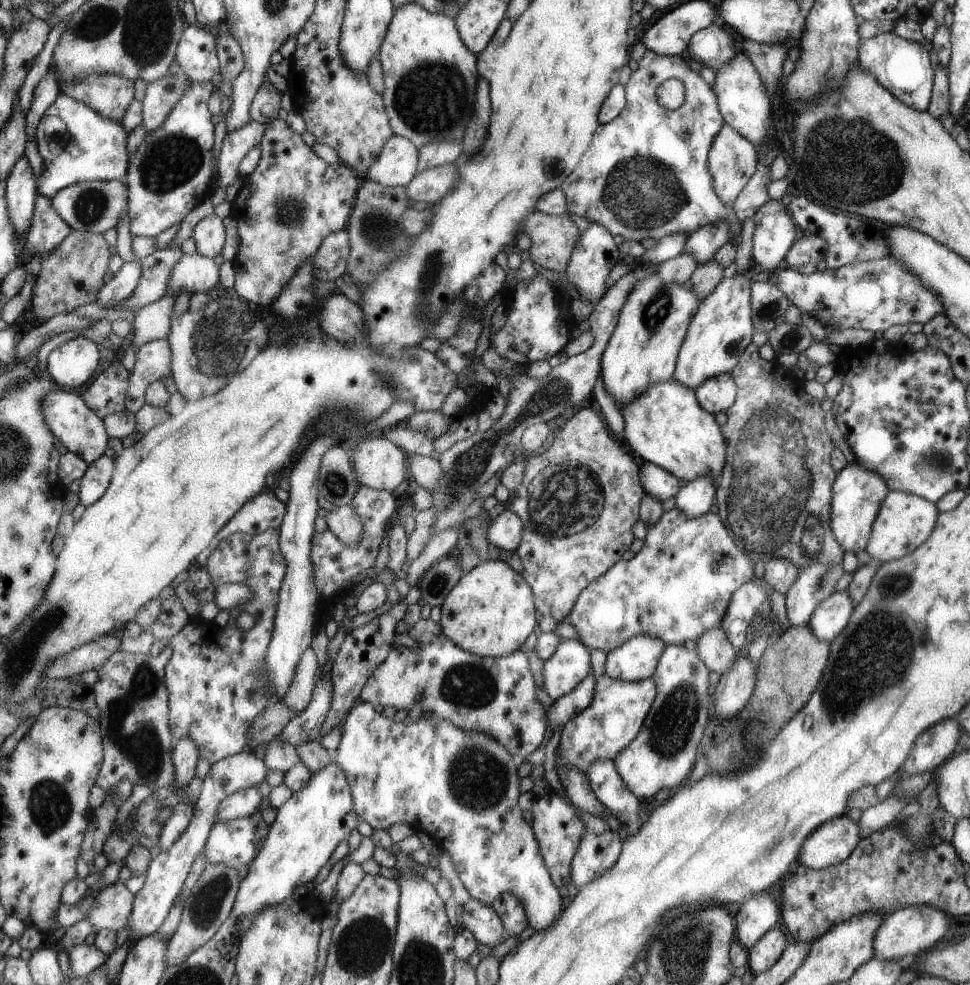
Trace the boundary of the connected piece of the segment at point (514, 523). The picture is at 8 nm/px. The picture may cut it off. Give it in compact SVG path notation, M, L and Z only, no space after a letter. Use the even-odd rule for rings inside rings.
M505 509L493 518L488 526L489 542L502 550L516 551L520 547L524 534L524 522L514 511Z

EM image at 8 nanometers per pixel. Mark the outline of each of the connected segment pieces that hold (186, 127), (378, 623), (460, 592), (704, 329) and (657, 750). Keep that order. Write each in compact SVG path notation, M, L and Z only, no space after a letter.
M217 81L193 82L179 104L171 110L167 121L159 129L150 131L144 142L131 156L130 169L125 179L129 187L130 231L133 237L157 237L162 230L178 224L192 208L202 203L204 196L212 192L214 186L214 160L212 160L212 144L214 144L214 124L210 120L208 98L218 91Z
M401 599L393 604L392 609L385 614L372 618L364 626L347 633L330 670L330 677L334 684L332 704L325 717L326 722L322 725L322 730L320 730L319 739L332 728L338 727L340 722L346 720L347 714L359 703L364 684L368 682L370 675L386 660L392 648L395 647L394 636L398 632L397 624L403 620L406 609L407 604L404 599Z
M483 562L464 573L448 593L441 606L442 633L472 654L490 658L508 656L523 648L538 624L534 597L527 579L507 562Z
M754 272L746 274L736 273L730 278L723 278L720 284L700 302L699 310L692 318L690 329L679 352L679 360L676 362L674 377L686 387L698 389L708 378L720 376L739 364L739 359L743 356L744 350L751 344L752 334L754 334L754 311L751 307L752 283L756 278Z
M682 644L667 645L660 654L654 674L658 690L655 702L638 736L613 760L628 790L638 798L650 798L662 788L675 791L692 772L696 748L708 724L708 669L697 652L686 650Z

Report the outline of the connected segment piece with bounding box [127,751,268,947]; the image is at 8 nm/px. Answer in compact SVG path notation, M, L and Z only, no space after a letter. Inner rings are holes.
M249 751L223 758L222 761L215 762L210 767L208 776L203 780L203 787L196 806L193 807L194 812L190 824L166 852L161 852L152 859L150 869L146 873L146 883L135 895L133 912L128 922L128 927L132 928L132 935L127 941L130 947L134 942L156 933L156 930L159 930L159 927L166 921L190 872L192 863L205 847L212 826L215 826L217 822L216 812L224 798L237 790L258 786L263 780L266 780L267 769L267 763L256 758Z

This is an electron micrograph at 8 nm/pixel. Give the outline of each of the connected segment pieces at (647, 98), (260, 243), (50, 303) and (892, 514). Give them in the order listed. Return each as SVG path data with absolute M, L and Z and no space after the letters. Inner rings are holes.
M646 49L642 59L637 63L639 64L638 69L632 71L629 82L625 86L626 104L622 112L614 120L608 122L608 124L600 124L600 128L596 129L596 134L592 138L591 146L588 146L587 152L583 154L583 158L579 162L579 166L576 166L576 169L572 170L567 180L560 186L568 201L568 214L570 216L582 216L582 218L587 218L591 222L598 222L604 228L608 228L610 234L618 234L618 236L624 236L626 240L636 240L636 242L642 242L642 240L648 238L660 240L660 238L664 238L668 234L676 234L676 232L684 232L684 234L694 233L696 229L702 228L702 226L706 226L708 223L720 222L720 220L726 220L730 224L728 226L730 228L730 232L728 232L730 241L737 238L736 234L740 237L742 224L738 222L738 218L734 214L734 208L731 205L724 204L723 199L715 193L714 179L712 178L710 168L708 168L708 152L712 148L712 142L715 142L716 134L719 134L720 128L725 123L723 115L719 111L719 97L715 93L714 88L710 88L706 81L702 79L700 72L696 73L690 70L688 61L681 54L662 56L661 54L656 54L656 52ZM668 79L678 79L685 84L686 100L676 110L664 108L657 101L657 90L662 86L662 82Z
M274 119L265 126L263 140L259 144L260 162L252 174L242 175L242 187L231 203L230 216L238 223L240 237L238 254L233 261L236 272L233 288L247 302L272 307L288 282L291 282L296 270L314 256L328 234L346 228L358 190L358 178L354 176L354 169L350 170L339 162L326 163L320 159L312 147L304 142L302 135L288 126L285 119Z
M76 230L61 246L45 256L41 276L37 280L32 296L32 312L48 321L59 314L72 313L80 306L99 302L107 286L106 274L110 273L110 262L115 249L108 244L104 233Z
M889 491L880 506L875 519L871 538L867 542L867 551L872 560L887 563L906 556L918 549L931 536L938 524L939 507L936 503L917 494L902 491Z

